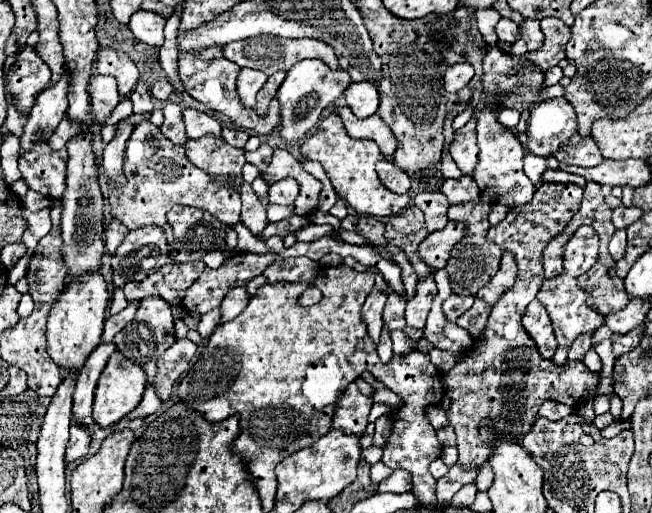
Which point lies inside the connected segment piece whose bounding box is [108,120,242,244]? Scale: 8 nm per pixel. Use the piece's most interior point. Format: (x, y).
(160, 176)

